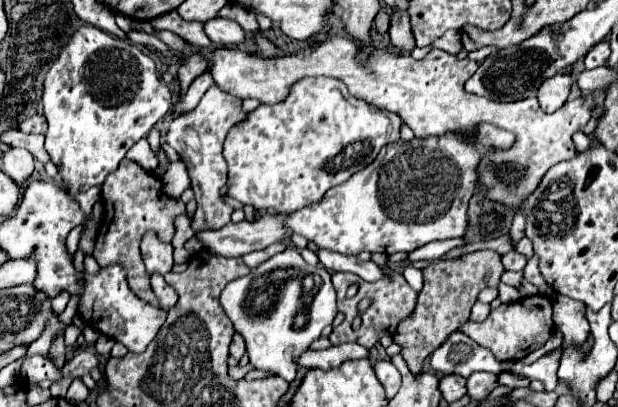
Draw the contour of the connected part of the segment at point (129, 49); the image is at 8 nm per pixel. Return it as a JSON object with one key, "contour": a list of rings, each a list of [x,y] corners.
{"contour":[[[84,25],[72,35],[70,43],[60,51],[58,59],[46,73],[42,105],[44,117],[48,121],[46,151],[58,167],[62,183],[72,195],[76,195],[88,191],[94,185],[100,187],[104,179],[118,169],[118,163],[124,159],[126,151],[138,139],[146,137],[156,121],[160,121],[168,113],[172,101],[170,89],[158,79],[156,65],[148,55],[144,55],[130,41],[112,37],[98,27]]]}

